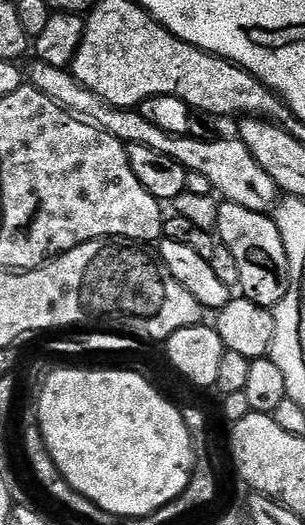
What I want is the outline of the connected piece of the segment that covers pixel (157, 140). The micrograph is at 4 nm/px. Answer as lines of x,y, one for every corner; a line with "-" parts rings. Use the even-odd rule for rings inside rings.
34,62
33,72
28,72
27,79
32,87
39,89
51,101
55,101
59,106
67,111
72,111
74,115
91,123
96,123
102,131
111,133
117,140
126,145
138,143
147,145
151,149
159,149
167,157
179,161
189,173
199,173
211,181
214,192
224,202
243,205
243,209
252,211
272,212
279,202
279,192
275,181
263,173
259,161
251,157
247,145
243,145
240,138
222,137
215,141
199,141
189,135
172,135
163,133
156,125
151,125
151,121
145,120
141,116
140,110
122,109
111,107
104,103
98,95
91,93
86,87
83,87
78,79
72,75
66,68
47,65
46,63

